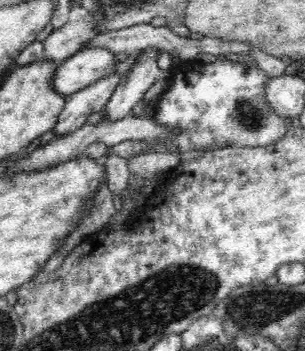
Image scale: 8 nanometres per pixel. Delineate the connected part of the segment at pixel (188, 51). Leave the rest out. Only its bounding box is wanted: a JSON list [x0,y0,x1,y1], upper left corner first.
[84,23,251,61]

